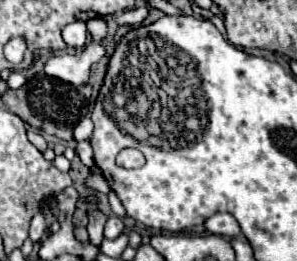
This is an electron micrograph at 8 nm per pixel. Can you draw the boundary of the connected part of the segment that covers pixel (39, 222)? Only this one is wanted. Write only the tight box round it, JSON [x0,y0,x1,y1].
[29,213,45,245]

